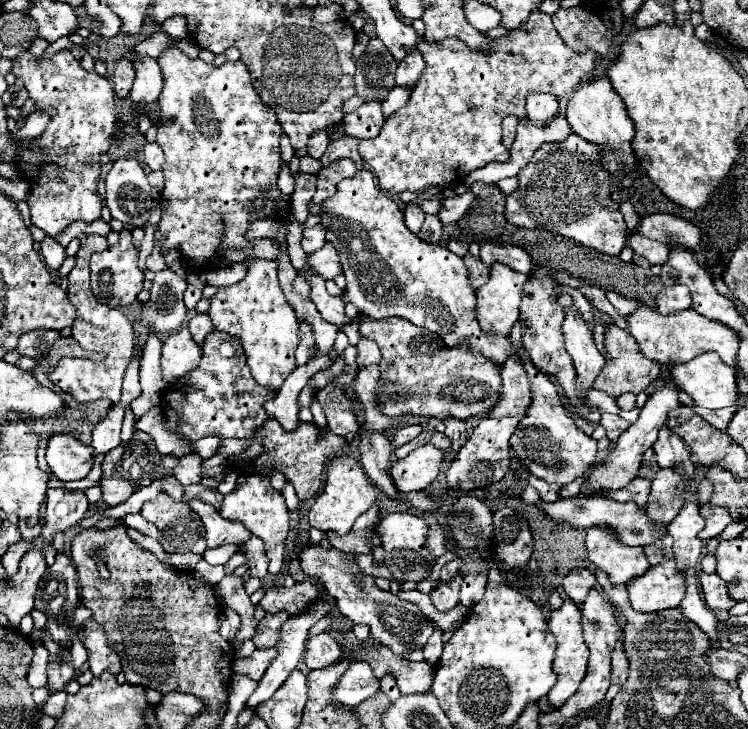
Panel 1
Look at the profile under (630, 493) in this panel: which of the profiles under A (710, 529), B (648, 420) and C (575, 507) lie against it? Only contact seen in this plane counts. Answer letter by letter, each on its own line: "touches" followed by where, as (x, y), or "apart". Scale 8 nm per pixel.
A: apart
B: touches (619, 488)
C: touches (618, 500)

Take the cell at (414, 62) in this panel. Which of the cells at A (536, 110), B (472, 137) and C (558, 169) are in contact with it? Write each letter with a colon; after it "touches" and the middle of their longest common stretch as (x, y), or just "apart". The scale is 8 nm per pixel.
A: apart
B: touches (425, 66)
C: apart

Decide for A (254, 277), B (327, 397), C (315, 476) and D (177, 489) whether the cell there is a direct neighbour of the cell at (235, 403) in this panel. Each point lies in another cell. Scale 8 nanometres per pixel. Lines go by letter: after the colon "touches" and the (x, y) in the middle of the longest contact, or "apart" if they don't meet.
A: touches (245, 359)
B: apart
C: touches (247, 436)
D: apart

